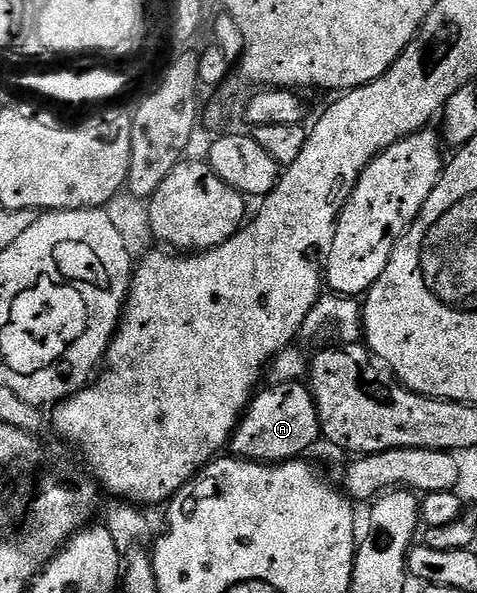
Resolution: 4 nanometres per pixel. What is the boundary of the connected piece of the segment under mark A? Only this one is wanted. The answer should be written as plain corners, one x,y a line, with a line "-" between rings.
289,382
279,386
267,385
266,390
259,389
251,398
249,406
246,407
246,413
242,415
238,426
228,443
229,449
237,457
244,458
252,462
268,462
277,464
298,460
303,457
302,454
314,441
319,441
322,433
322,425
318,419
318,409
314,403
314,396
310,392
309,385
302,382

